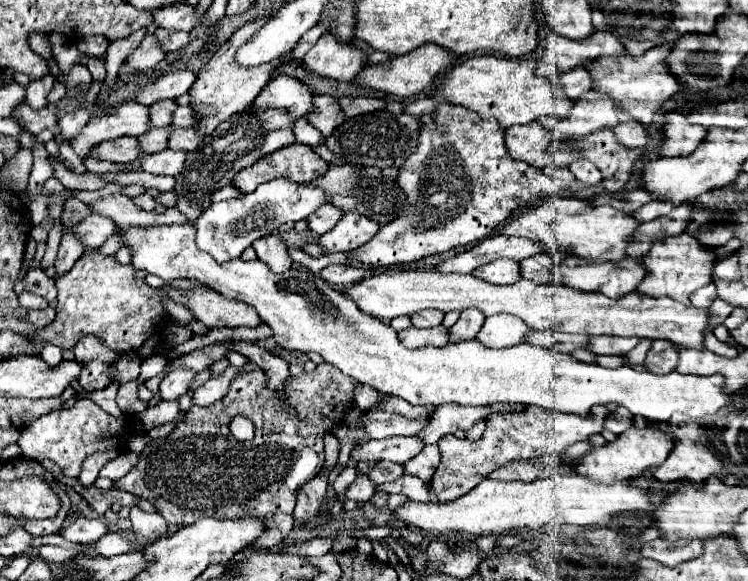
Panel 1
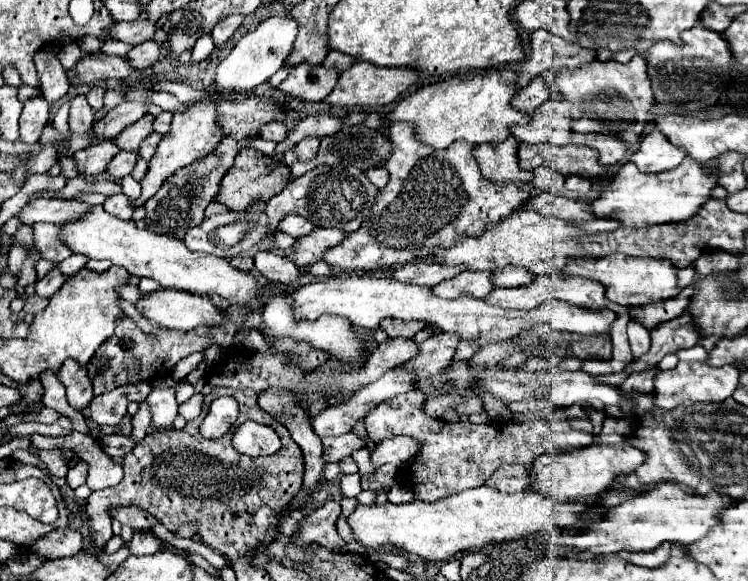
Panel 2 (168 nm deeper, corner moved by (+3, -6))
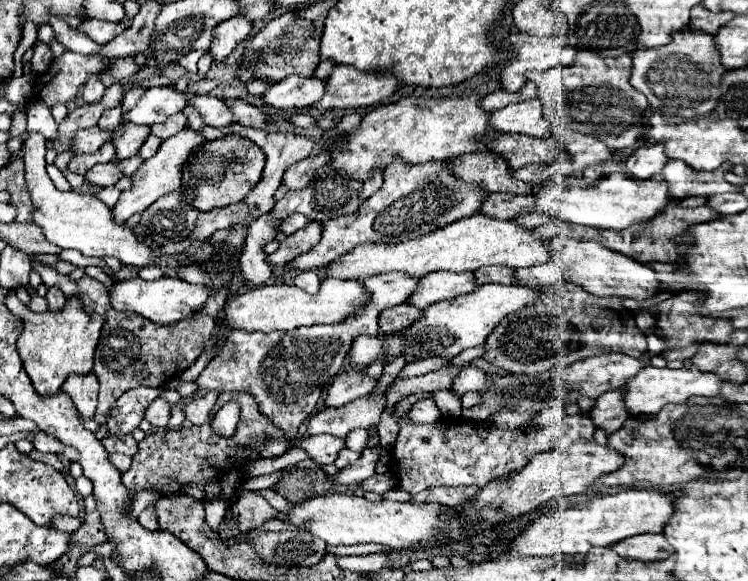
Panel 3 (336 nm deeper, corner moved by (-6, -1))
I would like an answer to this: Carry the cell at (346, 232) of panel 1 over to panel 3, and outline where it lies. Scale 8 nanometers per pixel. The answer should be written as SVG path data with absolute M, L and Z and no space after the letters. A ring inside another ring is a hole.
M309 222L305 228L301 228L299 232L287 236L281 246L267 258L271 266L281 266L291 262L293 258L309 252L313 246L317 246L317 242L321 240L321 222Z

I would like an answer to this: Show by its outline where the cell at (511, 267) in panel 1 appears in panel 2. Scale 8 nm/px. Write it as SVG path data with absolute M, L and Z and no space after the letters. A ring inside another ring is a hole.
M462 271L452 279L446 279L432 287L432 293L442 299L458 299L460 295L482 297L492 291L492 273L490 271Z

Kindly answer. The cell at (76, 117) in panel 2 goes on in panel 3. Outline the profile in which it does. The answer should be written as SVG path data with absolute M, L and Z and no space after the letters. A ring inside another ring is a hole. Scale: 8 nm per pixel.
M91 76L89 82L87 82L85 88L83 88L83 102L85 102L85 104L99 102L99 100L103 98L103 90L105 90L103 82L101 82L97 76Z

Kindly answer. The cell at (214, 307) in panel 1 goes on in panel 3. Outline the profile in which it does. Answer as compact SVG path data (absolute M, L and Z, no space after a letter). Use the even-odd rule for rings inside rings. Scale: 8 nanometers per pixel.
M163 276L155 282L147 282L143 278L123 280L123 282L117 282L109 294L111 294L113 308L125 310L129 314L141 314L143 318L149 318L151 322L157 322L161 326L167 326L169 322L181 322L181 320L201 312L201 308L205 306L205 302L209 298L207 286L189 284L181 278L167 278L167 276Z

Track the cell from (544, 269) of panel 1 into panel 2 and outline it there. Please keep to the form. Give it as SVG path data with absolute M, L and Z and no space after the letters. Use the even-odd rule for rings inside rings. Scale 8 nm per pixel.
M512 265L492 271L492 277L494 277L492 283L496 287L518 287L518 285L528 285L532 281L532 275L524 271L524 267L512 267Z

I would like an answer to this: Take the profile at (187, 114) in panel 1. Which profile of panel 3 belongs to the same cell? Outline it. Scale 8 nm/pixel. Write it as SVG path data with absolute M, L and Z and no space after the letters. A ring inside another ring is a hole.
M177 112L177 114L169 116L165 122L153 124L153 126L151 126L151 132L153 132L155 136L159 136L161 140L165 140L165 138L177 134L185 124L187 124L187 118L185 118L181 112Z

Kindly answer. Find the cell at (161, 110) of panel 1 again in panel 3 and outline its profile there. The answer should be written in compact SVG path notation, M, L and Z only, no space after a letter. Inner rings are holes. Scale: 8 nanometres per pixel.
M123 124L117 128L117 132L113 134L113 144L117 148L117 158L131 158L139 152L139 148L143 146L145 138L149 136L149 126L139 126L139 124Z

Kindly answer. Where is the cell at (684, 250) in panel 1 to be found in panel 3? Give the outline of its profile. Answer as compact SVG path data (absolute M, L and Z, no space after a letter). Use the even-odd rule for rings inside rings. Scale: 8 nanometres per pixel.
M553 238L545 242L551 254L551 260L547 264L529 266L529 268L517 268L517 280L515 284L525 284L533 288L545 288L553 286L561 280L573 282L577 286L583 286L589 294L597 296L619 296L619 298L631 298L631 300L647 300L655 294L659 294L659 284L653 280L653 268L647 264L637 262L635 258L609 250L597 242L577 242L577 240L561 240Z

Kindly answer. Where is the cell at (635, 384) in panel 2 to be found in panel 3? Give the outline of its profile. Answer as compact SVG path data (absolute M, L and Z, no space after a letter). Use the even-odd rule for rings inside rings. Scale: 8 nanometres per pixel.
M625 386L601 394L591 410L593 424L607 430L607 434L619 430L627 418L631 414L625 410Z

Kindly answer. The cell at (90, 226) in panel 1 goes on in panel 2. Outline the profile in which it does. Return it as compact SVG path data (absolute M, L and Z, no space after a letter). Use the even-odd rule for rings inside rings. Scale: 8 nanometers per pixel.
M52 223L34 225L34 245L40 251L40 257L52 263L60 263L72 255L72 251L68 251L68 247L60 243L58 233L60 233L60 225L52 225Z

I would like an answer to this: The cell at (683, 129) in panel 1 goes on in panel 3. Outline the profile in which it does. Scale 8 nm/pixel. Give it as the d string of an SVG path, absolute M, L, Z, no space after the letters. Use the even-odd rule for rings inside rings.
M639 146L629 158L627 158L627 174L635 178L651 178L653 174L659 174L661 166L665 166L669 158L665 158L665 152L661 146Z

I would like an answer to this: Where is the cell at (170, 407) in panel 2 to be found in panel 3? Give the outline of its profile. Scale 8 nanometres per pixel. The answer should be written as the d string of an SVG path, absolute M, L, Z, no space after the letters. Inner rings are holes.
M161 396L155 398L149 408L145 410L145 418L157 426L157 428L167 428L169 424L169 418L171 418L171 404L167 400L163 400Z

